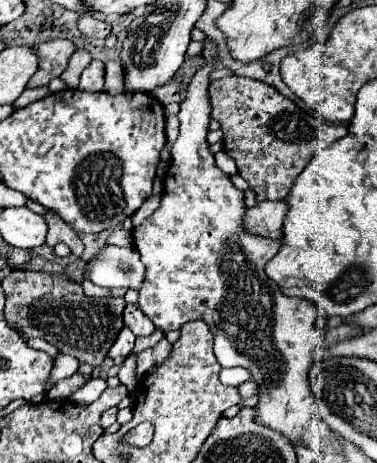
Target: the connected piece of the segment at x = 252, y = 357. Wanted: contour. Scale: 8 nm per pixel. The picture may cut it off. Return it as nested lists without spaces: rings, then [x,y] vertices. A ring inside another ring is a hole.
[[[210,38],[204,40],[202,50],[202,68],[192,76],[186,98],[180,104],[180,136],[176,144],[172,146],[172,164],[168,170],[168,176],[164,180],[164,194],[158,210],[134,230],[132,240],[136,250],[142,256],[142,264],[146,266],[144,282],[140,286],[140,310],[154,322],[156,328],[162,328],[164,332],[178,330],[184,322],[206,318],[210,324],[210,330],[214,332],[214,354],[222,368],[230,366],[244,366],[252,372],[252,380],[260,384],[258,396],[262,398],[260,404],[256,404],[258,420],[266,422],[268,426],[274,426],[276,430],[282,430],[290,442],[308,442],[308,422],[310,422],[310,404],[314,400],[314,394],[310,390],[310,364],[312,354],[322,342],[322,334],[316,330],[314,322],[320,314],[318,306],[306,298],[292,298],[284,296],[282,290],[276,286],[274,280],[268,278],[264,272],[266,262],[278,254],[282,240],[270,240],[262,238],[258,234],[250,234],[244,228],[244,194],[238,190],[228,174],[224,174],[214,160],[214,154],[210,152],[210,144],[206,140],[208,124],[212,120],[212,104],[210,104],[210,74],[214,72],[218,64],[218,48],[210,42]]]

